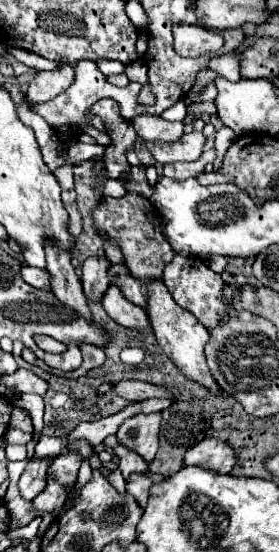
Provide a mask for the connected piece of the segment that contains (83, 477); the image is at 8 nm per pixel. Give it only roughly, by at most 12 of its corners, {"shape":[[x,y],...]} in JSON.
{"shape":[[89,460],[83,461],[76,484],[76,493],[92,477],[93,469]]}

